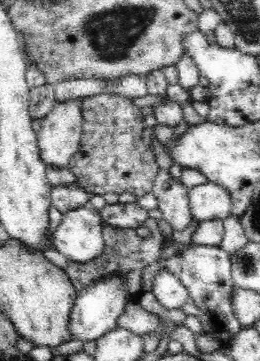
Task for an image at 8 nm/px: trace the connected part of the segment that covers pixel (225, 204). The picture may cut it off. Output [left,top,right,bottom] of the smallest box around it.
[189,180,234,220]

